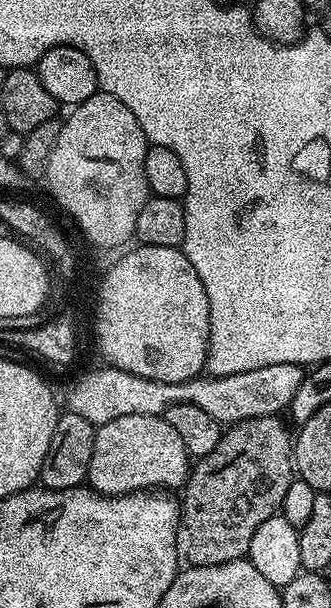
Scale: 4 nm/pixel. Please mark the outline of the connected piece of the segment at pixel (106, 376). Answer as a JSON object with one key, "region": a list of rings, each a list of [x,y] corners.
{"region":[[[275,363],[243,374],[210,376],[202,374],[187,382],[155,382],[127,374],[112,366],[100,366],[85,372],[69,388],[68,411],[87,418],[93,425],[115,422],[123,414],[164,416],[171,406],[190,404],[211,414],[223,426],[232,426],[251,418],[275,416],[288,409],[299,388],[305,370],[295,363]]]}

